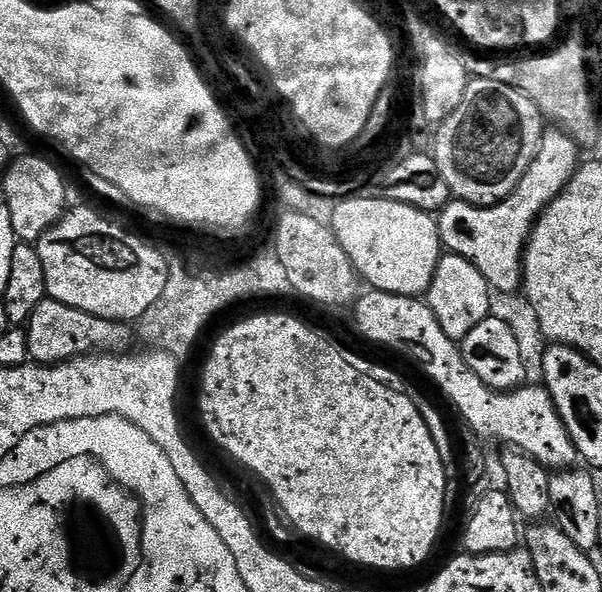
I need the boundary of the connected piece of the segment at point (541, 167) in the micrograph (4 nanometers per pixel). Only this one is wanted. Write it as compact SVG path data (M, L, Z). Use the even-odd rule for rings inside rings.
M546 129L537 155L514 190L491 206L474 206L472 202L451 200L436 215L441 245L448 253L463 256L487 280L490 291L513 294L523 286L525 245L533 235L533 225L553 201L567 188L576 172L578 143L564 129Z

